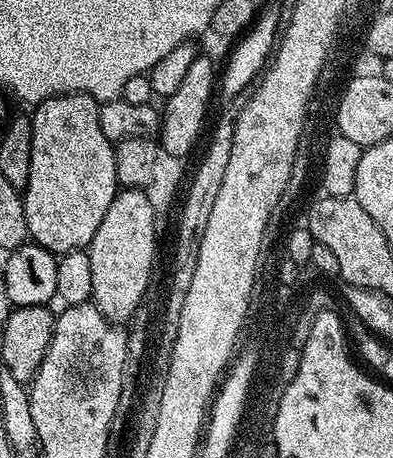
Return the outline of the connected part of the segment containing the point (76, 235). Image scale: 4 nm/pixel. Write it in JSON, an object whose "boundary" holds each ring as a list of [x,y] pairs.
{"boundary":[[[57,94],[49,100],[38,103],[34,107],[35,114],[30,115],[31,131],[33,132],[33,156],[29,164],[29,180],[21,194],[24,202],[25,224],[28,225],[30,241],[36,246],[45,247],[46,250],[50,250],[56,256],[62,256],[68,254],[71,250],[81,250],[90,246],[101,220],[105,220],[105,212],[109,212],[109,204],[113,204],[116,193],[120,189],[117,180],[117,168],[115,167],[115,146],[101,130],[99,108],[100,103],[95,101],[92,94]]]}

